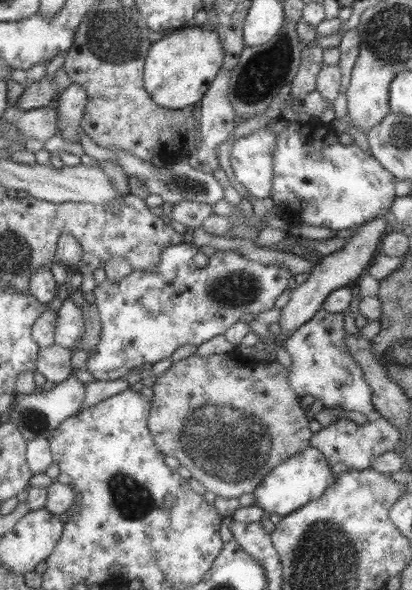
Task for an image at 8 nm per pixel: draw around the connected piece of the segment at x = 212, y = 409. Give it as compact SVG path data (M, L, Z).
M230 351L223 354L209 355L208 357L198 357L190 355L184 359L172 362L160 376L156 377L151 386L153 395L148 409L147 427L154 440L157 449L163 454L176 458L190 472L190 476L196 479L206 491L212 492L217 497L232 499L239 497L241 494L252 493L252 491L263 481L264 477L276 465L287 461L292 455L301 453L309 447L312 431L308 429L308 419L304 414L304 409L300 408L300 397L296 396L292 388L288 385L287 367L282 366L277 361L256 360L251 355L241 355L237 351Z

